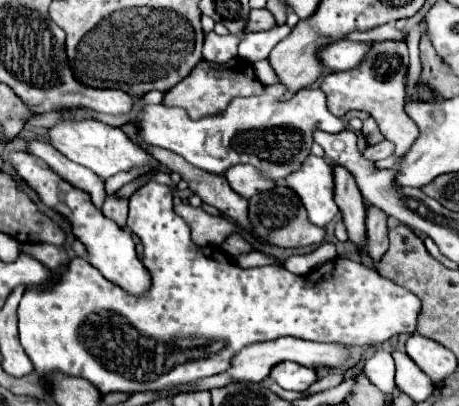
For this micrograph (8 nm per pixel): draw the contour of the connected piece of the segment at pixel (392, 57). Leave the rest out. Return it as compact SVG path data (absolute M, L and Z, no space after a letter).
M372 42L372 48L366 52L358 66L346 72L326 74L322 78L320 88L326 94L328 110L338 118L342 118L348 110L368 112L378 122L380 130L386 134L386 140L390 140L396 146L394 154L400 158L404 156L404 150L412 146L412 140L416 140L416 124L412 124L412 118L404 112L406 76L408 76L406 42Z

